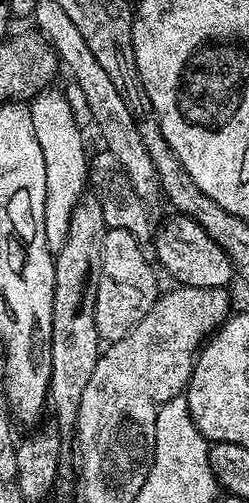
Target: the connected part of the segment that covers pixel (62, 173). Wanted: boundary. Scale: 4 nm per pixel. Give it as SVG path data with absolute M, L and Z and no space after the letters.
M49 87L36 94L30 101L32 118L34 119L34 135L38 135L38 144L42 147L42 159L46 159L46 243L48 248L55 251L66 243L66 231L70 227L70 215L81 197L86 193L88 180L89 150L84 150L84 137L81 126L76 124L76 116L72 114L72 108L67 96L60 93L56 87Z

